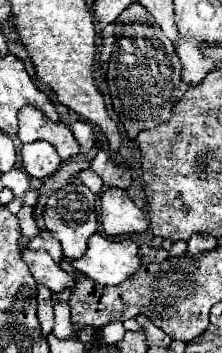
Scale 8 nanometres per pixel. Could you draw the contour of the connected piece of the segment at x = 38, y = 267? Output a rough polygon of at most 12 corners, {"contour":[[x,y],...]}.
{"contour":[[22,250],[38,284],[52,292],[74,288],[74,272],[62,270],[46,250]]}

